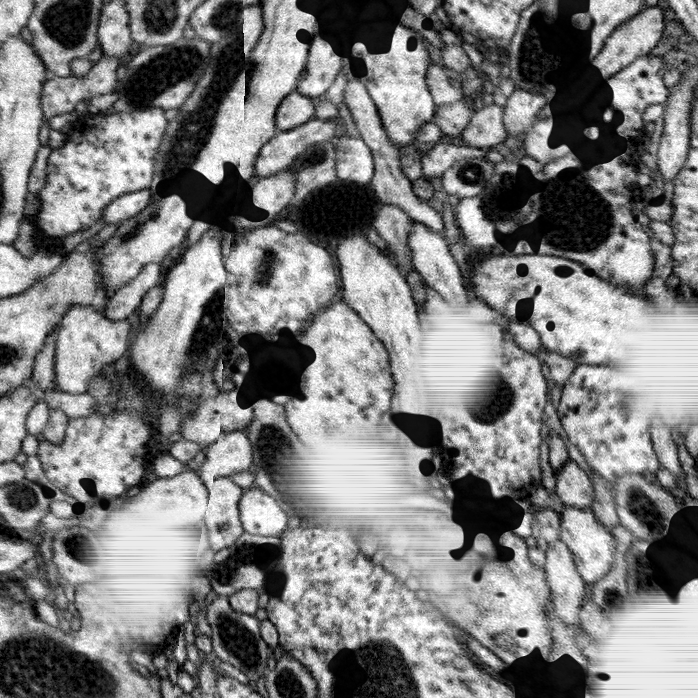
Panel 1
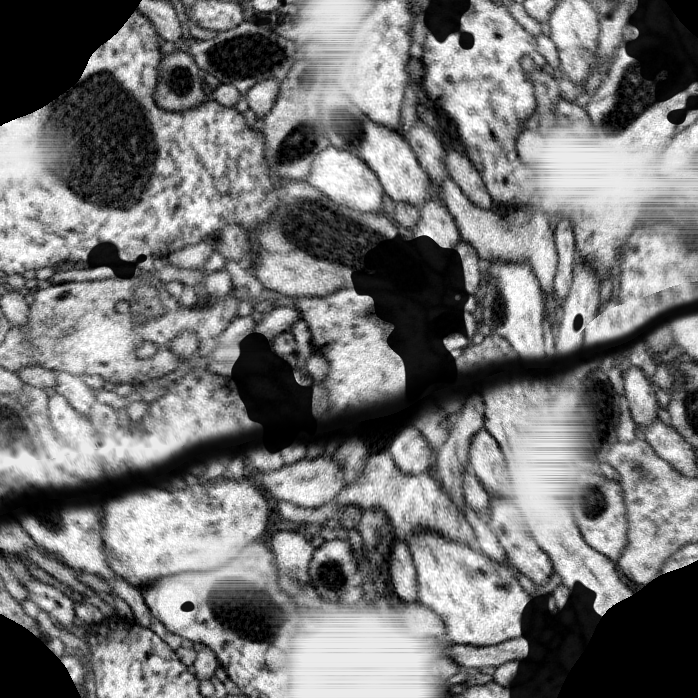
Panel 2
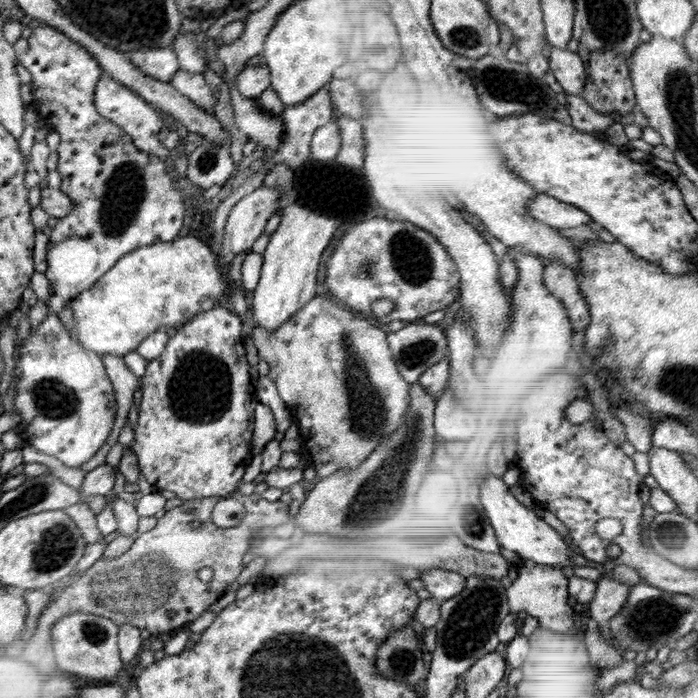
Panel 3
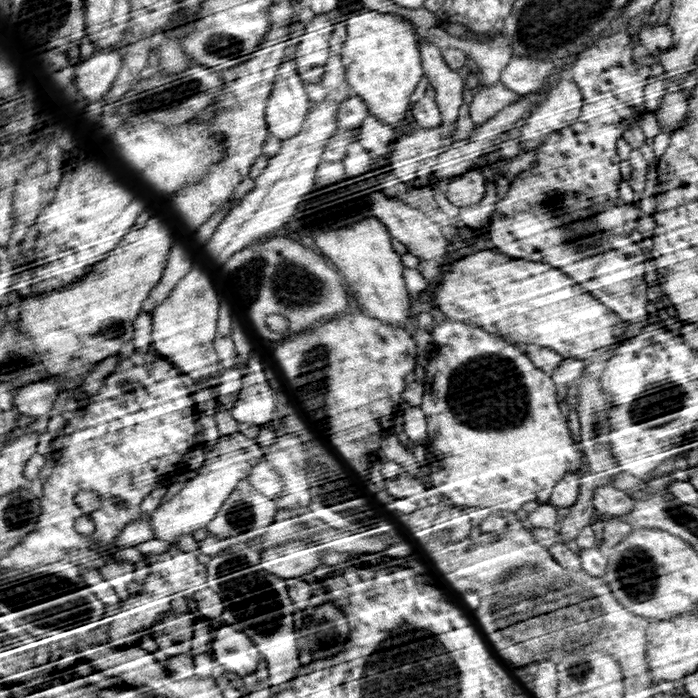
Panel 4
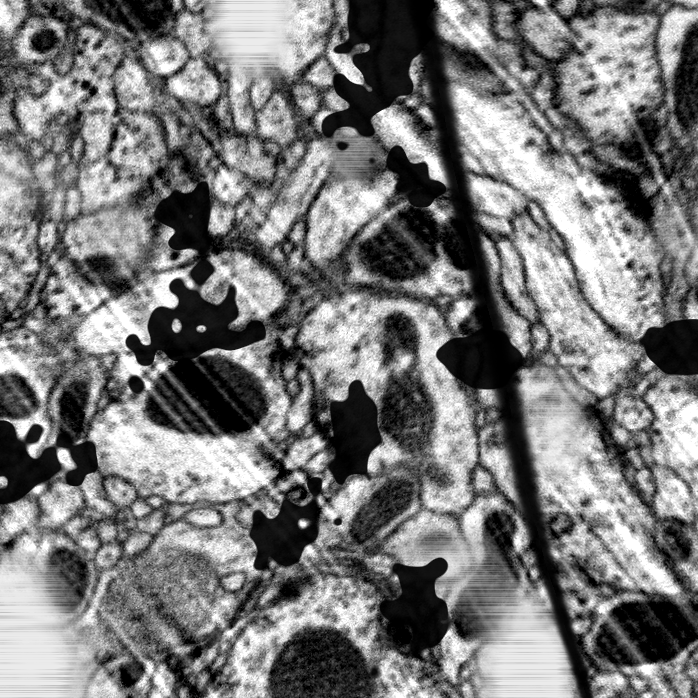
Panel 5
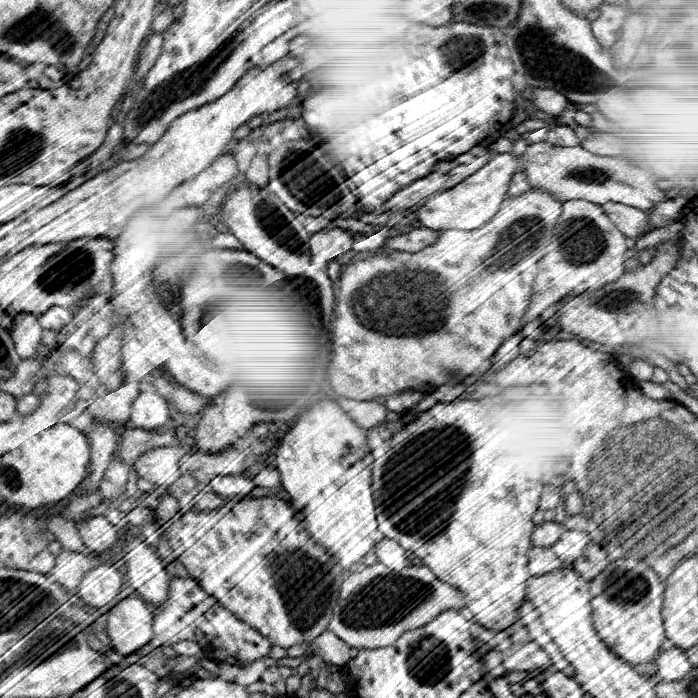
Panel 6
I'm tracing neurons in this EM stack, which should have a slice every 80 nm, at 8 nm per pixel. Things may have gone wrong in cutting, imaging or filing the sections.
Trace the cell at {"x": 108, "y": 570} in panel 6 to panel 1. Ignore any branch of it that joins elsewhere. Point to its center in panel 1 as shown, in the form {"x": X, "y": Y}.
{"x": 524, "y": 106}

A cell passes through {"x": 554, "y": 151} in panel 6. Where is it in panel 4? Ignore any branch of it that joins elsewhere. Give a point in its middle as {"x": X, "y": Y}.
{"x": 256, "y": 603}

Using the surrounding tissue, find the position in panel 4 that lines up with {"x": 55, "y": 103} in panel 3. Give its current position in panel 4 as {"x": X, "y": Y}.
{"x": 619, "y": 109}

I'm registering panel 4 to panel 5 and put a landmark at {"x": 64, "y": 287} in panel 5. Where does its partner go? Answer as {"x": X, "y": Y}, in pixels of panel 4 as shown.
{"x": 625, "y": 274}

